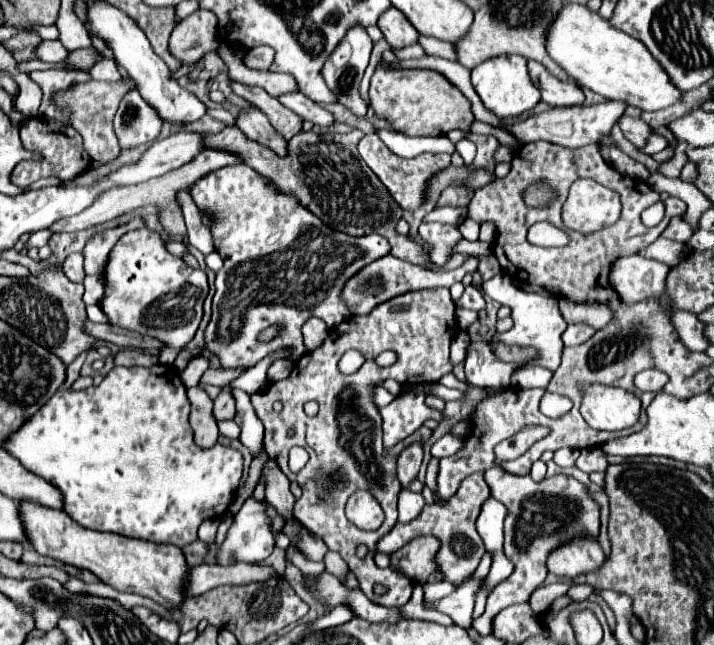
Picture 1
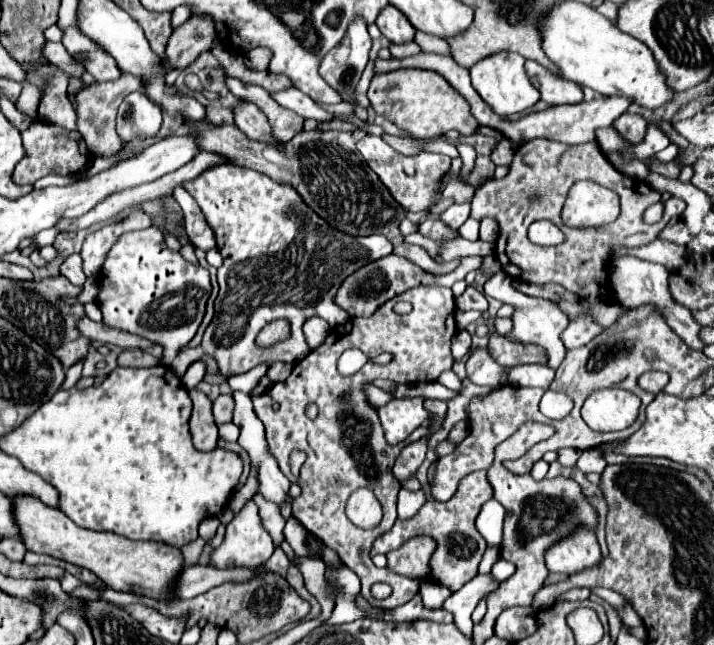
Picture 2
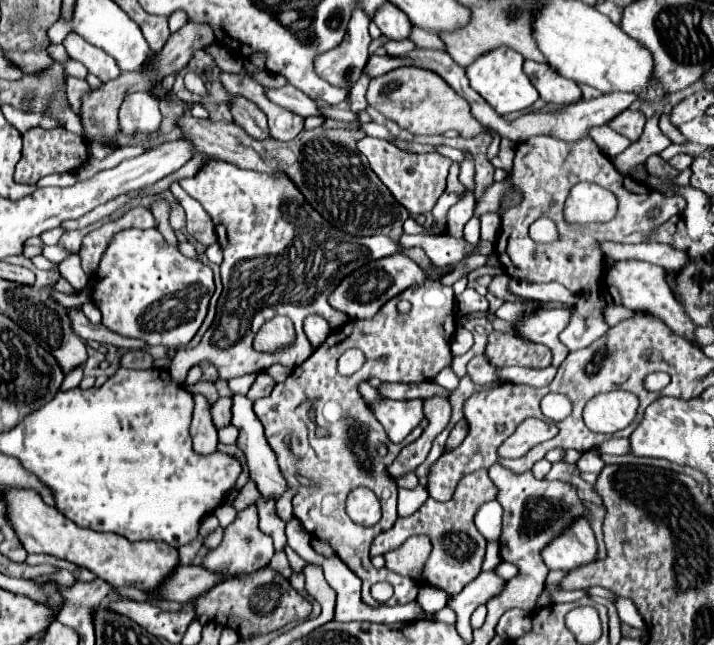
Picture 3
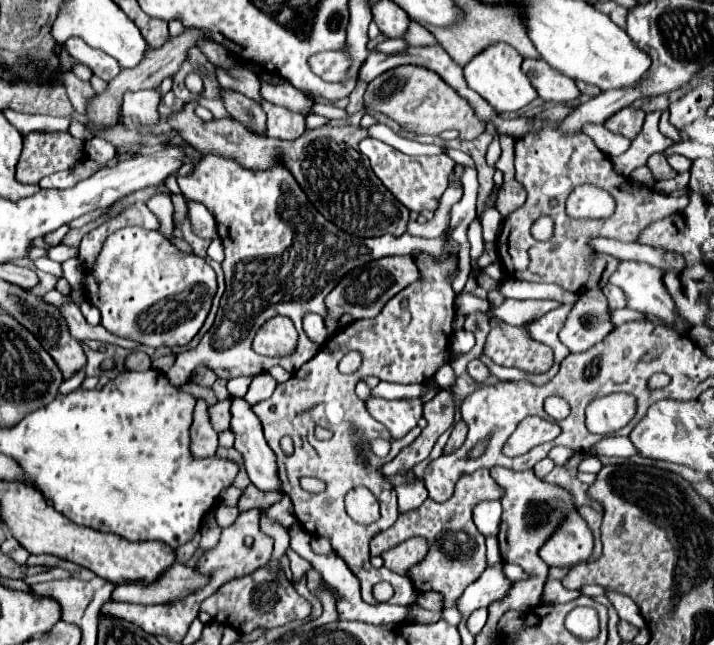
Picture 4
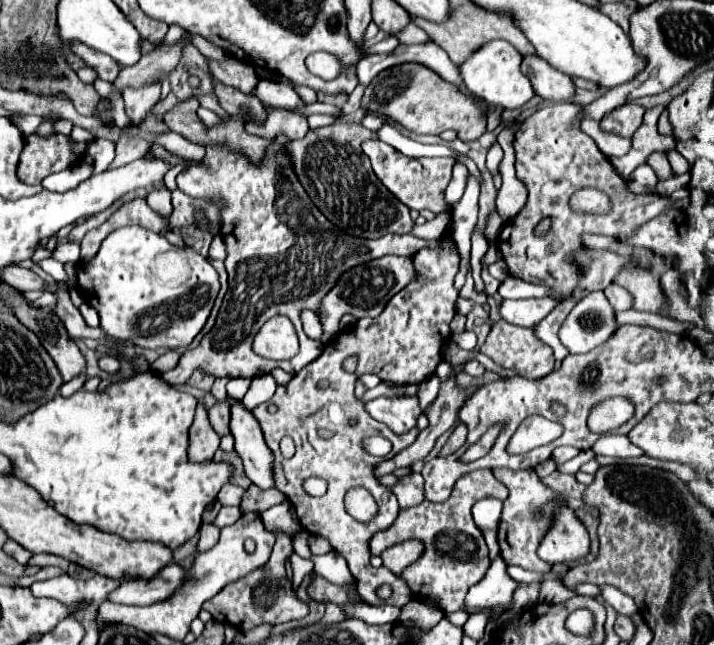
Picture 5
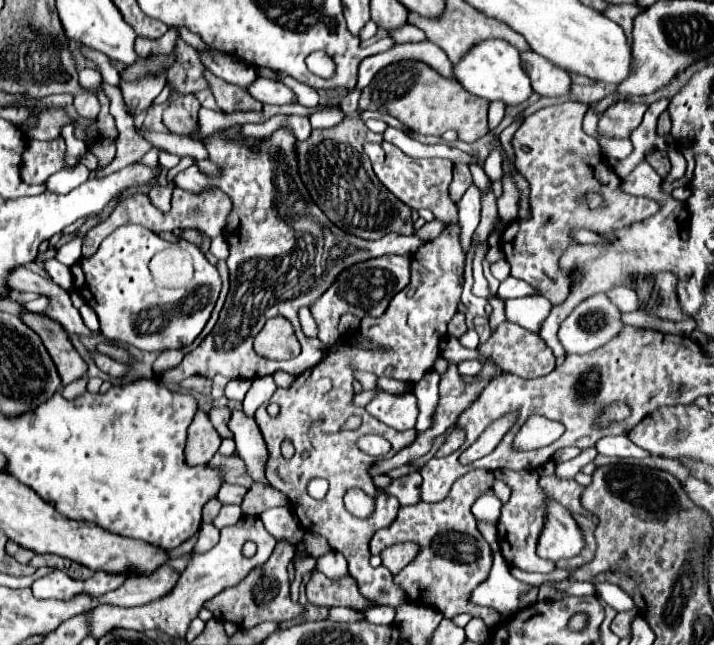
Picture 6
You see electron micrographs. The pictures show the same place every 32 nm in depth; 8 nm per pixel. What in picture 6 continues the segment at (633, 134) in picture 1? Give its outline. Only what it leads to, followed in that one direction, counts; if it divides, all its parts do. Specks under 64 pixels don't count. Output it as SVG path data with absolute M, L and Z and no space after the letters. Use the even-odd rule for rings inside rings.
M624 100L624 104L614 104L600 118L598 132L602 136L630 138L632 130L640 126L646 108L648 108L646 104L638 104L638 102L632 102L632 100Z

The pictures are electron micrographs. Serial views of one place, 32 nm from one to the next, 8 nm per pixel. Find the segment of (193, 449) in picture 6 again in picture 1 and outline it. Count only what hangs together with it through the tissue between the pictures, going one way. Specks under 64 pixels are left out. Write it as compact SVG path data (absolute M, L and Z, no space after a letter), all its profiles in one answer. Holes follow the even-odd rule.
M188 388L188 400L190 400L190 426L194 430L196 444L200 448L210 448L218 440L218 426L216 418L212 414L212 400L210 396L200 388Z

